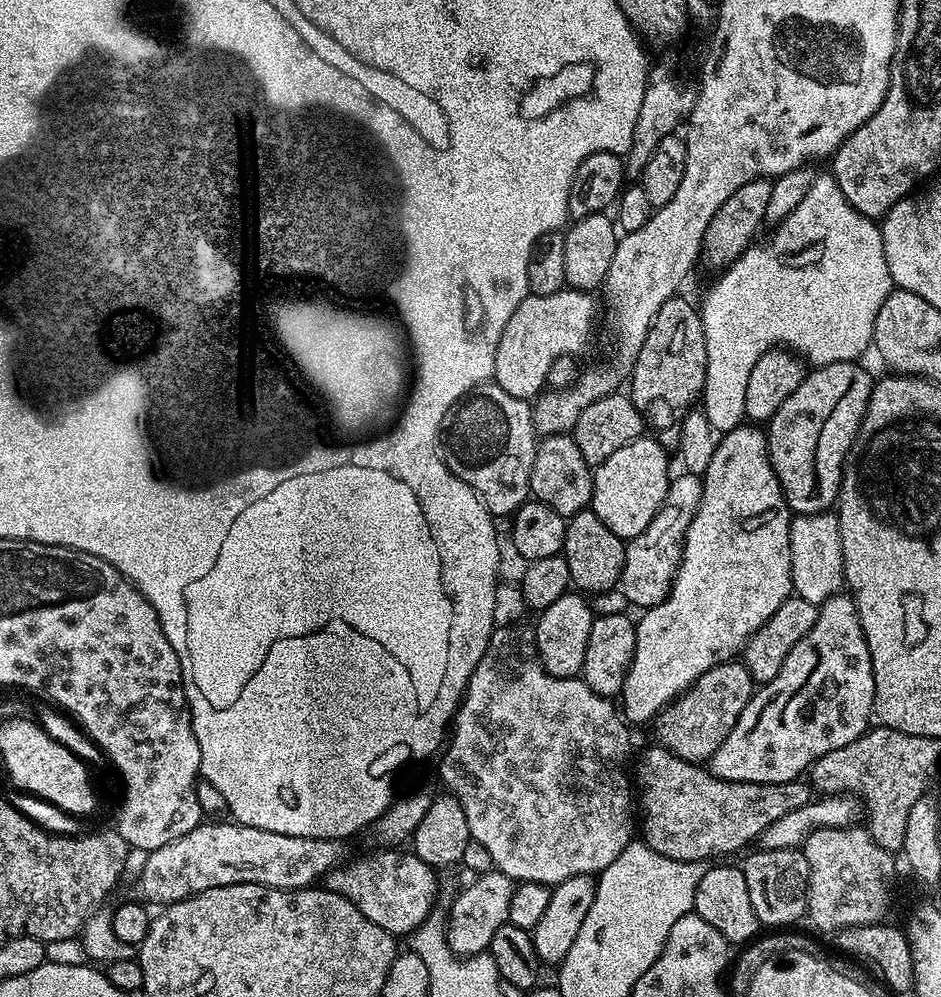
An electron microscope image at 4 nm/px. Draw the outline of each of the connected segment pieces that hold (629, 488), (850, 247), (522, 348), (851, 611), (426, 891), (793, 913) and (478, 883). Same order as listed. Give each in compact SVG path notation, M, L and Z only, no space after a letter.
M651 435L639 436L634 442L622 446L622 450L614 450L606 462L595 465L592 473L593 494L590 511L602 518L609 530L614 530L618 538L625 542L632 540L658 514L662 502L666 498L666 490L670 483L668 476L669 449L659 439Z
M831 174L817 175L812 183L810 194L798 202L798 206L786 217L781 224L775 225L771 229L772 237L765 244L753 242L749 244L740 257L734 263L728 265L719 273L720 276L708 288L708 293L704 296L704 305L699 305L698 311L702 318L704 327L704 337L706 338L706 382L702 393L702 410L710 422L713 432L723 434L740 427L745 419L744 407L746 406L746 382L750 382L750 370L754 370L754 362L762 358L770 349L777 346L783 346L793 353L799 354L809 365L819 366L821 364L833 364L834 362L846 362L847 360L856 362L861 359L860 355L864 351L869 351L872 344L872 335L874 334L874 322L878 318L878 310L882 310L882 302L894 291L894 285L890 278L890 266L886 266L886 250L882 246L882 234L880 233L880 224L871 216L858 214L850 202L838 188L838 182Z
M563 287L559 292L549 296L529 294L525 300L510 314L510 322L506 322L506 330L502 330L502 338L498 338L498 354L494 354L494 370L492 380L506 394L514 394L514 398L535 401L545 391L550 366L563 356L578 357L579 352L588 348L592 340L592 327L596 324L596 300L591 291L580 291L576 288Z
M834 595L819 605L814 626L796 643L794 650L786 654L782 670L778 670L769 684L761 684L753 691L746 710L742 710L738 722L734 722L734 730L730 730L726 742L714 750L710 771L718 779L738 783L770 784L799 780L818 758L830 754L830 750L850 746L850 742L868 731L873 719L873 702L874 674L870 650L862 634L862 622L858 622L856 603L851 595Z
M411 850L380 851L384 852L364 856L361 860L349 859L339 868L331 868L322 884L334 894L342 894L346 902L354 902L354 906L358 906L370 922L382 926L382 930L397 938L407 937L423 920L433 915L438 872Z
M760 848L756 852L749 851L748 857L742 861L746 890L750 890L750 903L754 906L754 914L764 926L792 926L795 920L804 920L807 913L808 868L803 851L795 848L786 850L766 850Z
M498 871L479 873L452 900L452 909L446 915L446 935L450 950L463 958L476 956L479 952L488 952L490 942L494 938L494 930L508 923L510 898L514 881L506 874Z

